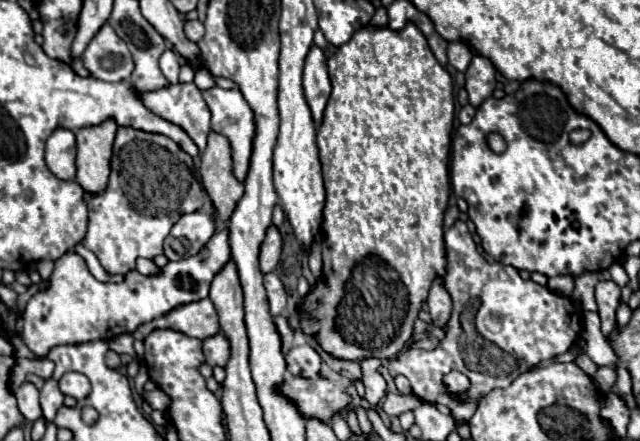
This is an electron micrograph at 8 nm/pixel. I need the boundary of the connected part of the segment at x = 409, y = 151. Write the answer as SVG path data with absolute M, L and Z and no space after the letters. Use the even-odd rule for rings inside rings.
M407 23L401 31L393 31L389 27L373 27L365 25L361 27L349 43L341 45L327 61L329 77L331 77L331 97L323 113L321 127L317 129L317 147L319 147L319 161L323 167L323 181L327 191L327 201L323 209L323 267L325 267L325 279L323 283L317 283L315 289L311 289L311 295L305 301L307 317L301 323L301 329L305 333L317 335L321 347L331 353L333 357L357 361L367 357L377 359L391 359L395 357L411 339L413 335L413 321L417 319L417 313L421 309L421 303L427 299L429 287L435 277L445 273L445 243L443 243L443 213L447 209L449 201L449 151L451 151L451 131L453 131L453 83L451 75L439 61L433 57L427 39L423 33L413 25ZM347 287L361 287L361 295L345 295Z

